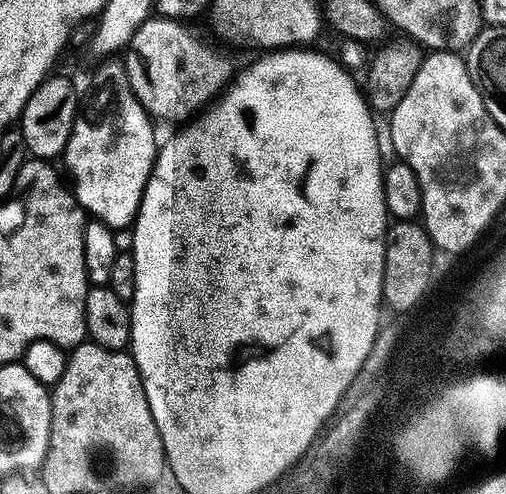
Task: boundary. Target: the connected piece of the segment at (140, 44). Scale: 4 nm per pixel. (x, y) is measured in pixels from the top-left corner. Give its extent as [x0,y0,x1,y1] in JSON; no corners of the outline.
[123,18,230,122]

